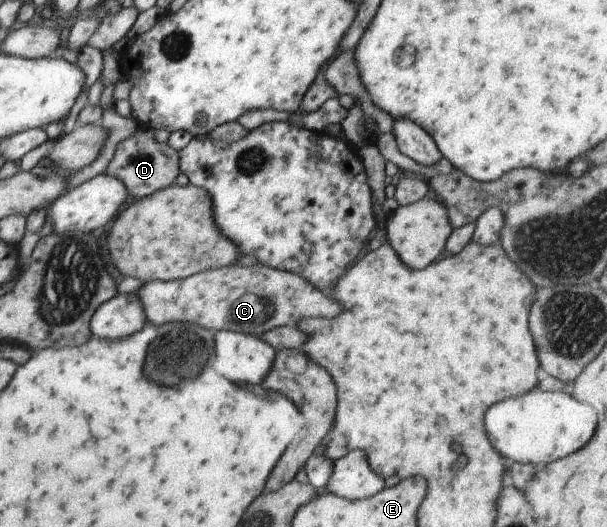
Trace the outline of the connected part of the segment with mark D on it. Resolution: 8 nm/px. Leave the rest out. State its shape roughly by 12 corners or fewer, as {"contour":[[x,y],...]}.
{"contour":[[140,127],[118,143],[106,174],[134,199],[168,188],[179,154]]}

